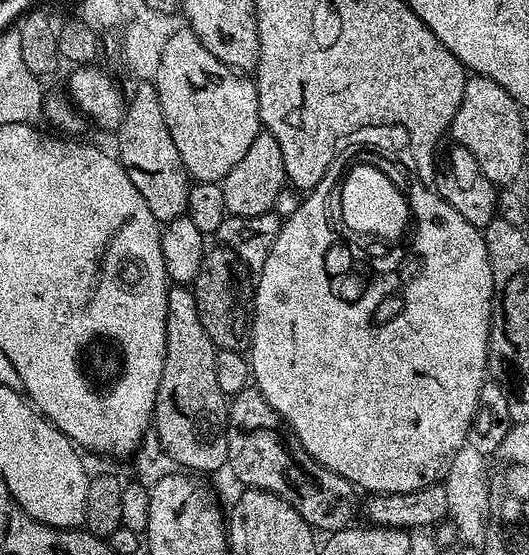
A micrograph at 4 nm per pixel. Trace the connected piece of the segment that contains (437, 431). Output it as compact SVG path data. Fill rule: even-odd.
M342 163L336 164L334 167L328 169L325 176L321 179L321 183L317 183L315 189L310 190L306 194L307 197L295 210L291 213L291 218L288 216L284 220L281 231L277 235L277 240L273 242L273 251L269 251L269 259L265 259L265 267L258 270L257 280L254 282L255 286L255 312L251 315L251 344L249 346L249 364L251 366L251 376L253 378L254 388L259 390L261 396L267 400L269 407L273 407L280 413L283 420L286 421L287 426L295 434L297 440L301 443L301 447L310 457L316 461L318 465L324 465L329 471L333 471L337 475L341 475L345 479L349 479L351 484L355 486L356 490L363 491L367 489L368 494L372 493L408 493L409 491L417 491L424 489L430 485L438 485L443 477L450 469L450 464L456 461L460 456L459 453L465 449L467 445L467 432L471 430L471 421L475 418L475 408L479 402L479 392L483 386L485 378L488 376L489 370L487 368L487 340L491 337L491 296L493 295L493 271L489 267L489 251L485 247L485 239L482 232L473 227L473 223L469 223L469 219L465 219L462 215L457 215L457 211L453 211L453 207L449 207L449 203L445 203L445 199L441 199L439 194L435 192L434 188L423 184L419 188L419 203L407 203L409 211L417 213L417 219L411 219L411 227L405 231L399 231L397 235L381 235L375 231L361 231L355 229L347 223L345 219L345 209L343 209L343 193L347 187L347 169ZM379 307L387 307L387 309L405 309L401 315L393 317L393 311L387 311L387 315L391 315L391 321L379 325Z

